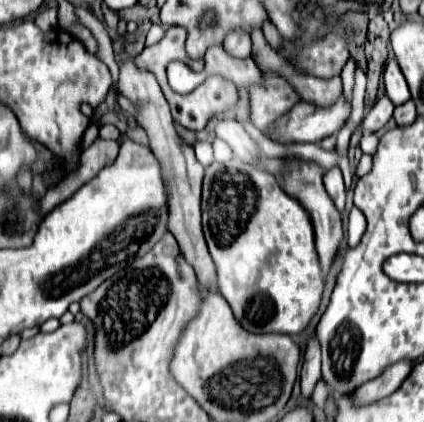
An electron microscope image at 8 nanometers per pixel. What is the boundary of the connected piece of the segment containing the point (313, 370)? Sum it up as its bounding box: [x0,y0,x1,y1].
[301,335,321,401]

